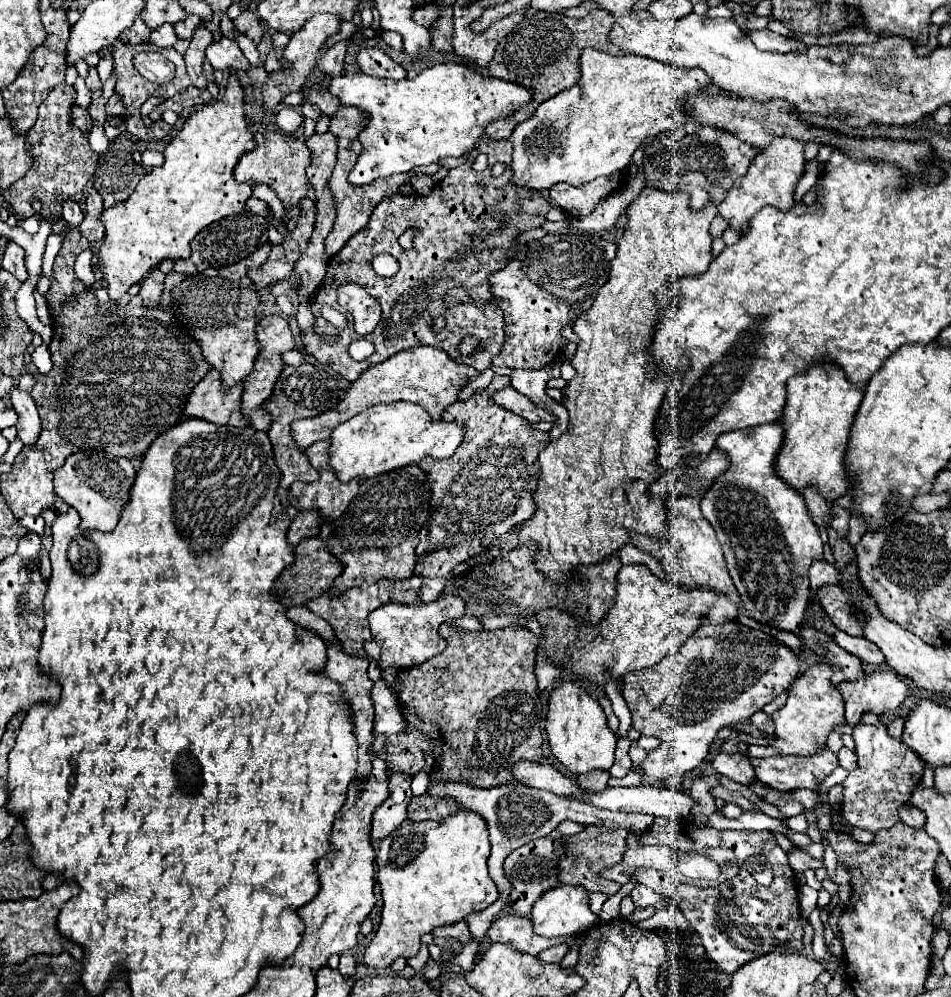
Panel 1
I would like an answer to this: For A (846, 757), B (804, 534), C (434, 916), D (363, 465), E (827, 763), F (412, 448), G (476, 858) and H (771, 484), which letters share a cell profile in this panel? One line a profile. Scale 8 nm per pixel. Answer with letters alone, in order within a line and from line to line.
A
B H
C G
D F
E

